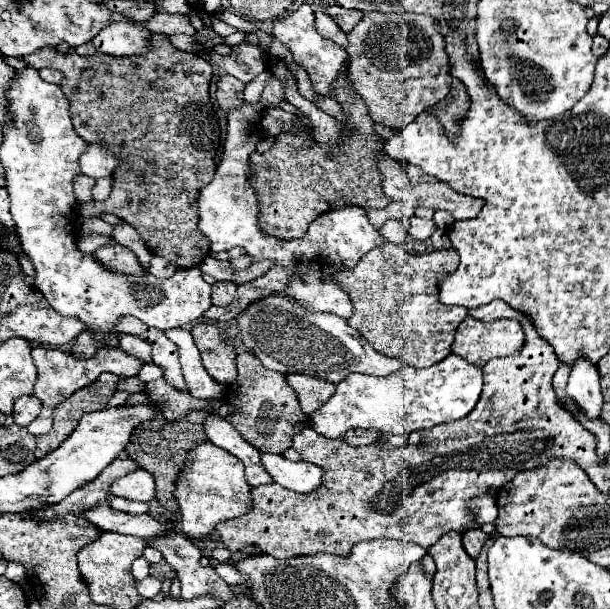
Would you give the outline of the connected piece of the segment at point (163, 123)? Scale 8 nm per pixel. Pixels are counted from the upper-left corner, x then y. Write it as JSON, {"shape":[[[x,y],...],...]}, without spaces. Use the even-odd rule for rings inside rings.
{"shape":[[[154,34],[150,52],[144,56],[116,58],[98,52],[92,56],[78,56],[62,54],[56,48],[40,48],[26,56],[24,62],[36,70],[51,68],[62,72],[60,86],[70,101],[70,116],[76,134],[88,142],[110,144],[108,148],[124,160],[114,174],[110,198],[104,202],[92,200],[80,204],[81,216],[92,218],[114,214],[144,238],[152,254],[172,260],[178,268],[198,266],[210,254],[210,240],[198,230],[198,192],[212,180],[218,156],[222,154],[222,130],[208,94],[212,78],[210,62],[200,54],[174,48],[166,34]]]}

